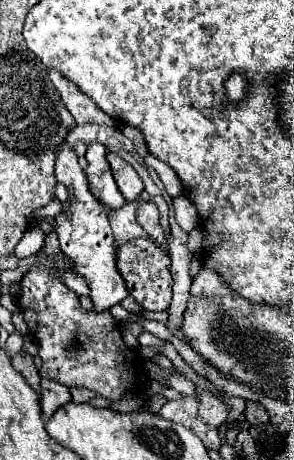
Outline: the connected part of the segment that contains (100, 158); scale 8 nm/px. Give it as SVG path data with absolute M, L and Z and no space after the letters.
M90 143L86 159L88 159L86 179L88 179L88 185L92 189L92 195L108 211L120 209L126 203L126 199L120 195L116 181L110 173L110 167L108 167L108 161L106 161L106 147L102 143Z

